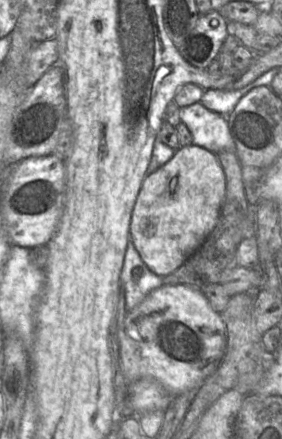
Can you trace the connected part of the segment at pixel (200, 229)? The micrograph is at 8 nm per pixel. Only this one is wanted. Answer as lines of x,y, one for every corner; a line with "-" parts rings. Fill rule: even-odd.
193,144
181,146
167,163
147,175
130,223
130,240
146,266
161,277
178,269
214,230
225,196
226,177
217,154

